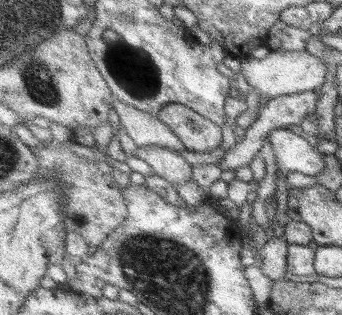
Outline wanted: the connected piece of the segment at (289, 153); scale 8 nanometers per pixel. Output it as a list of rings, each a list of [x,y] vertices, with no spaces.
[[[292,129],[274,131],[270,139],[275,146],[280,176],[298,172],[302,175],[320,176],[326,171],[326,157],[306,137]]]

